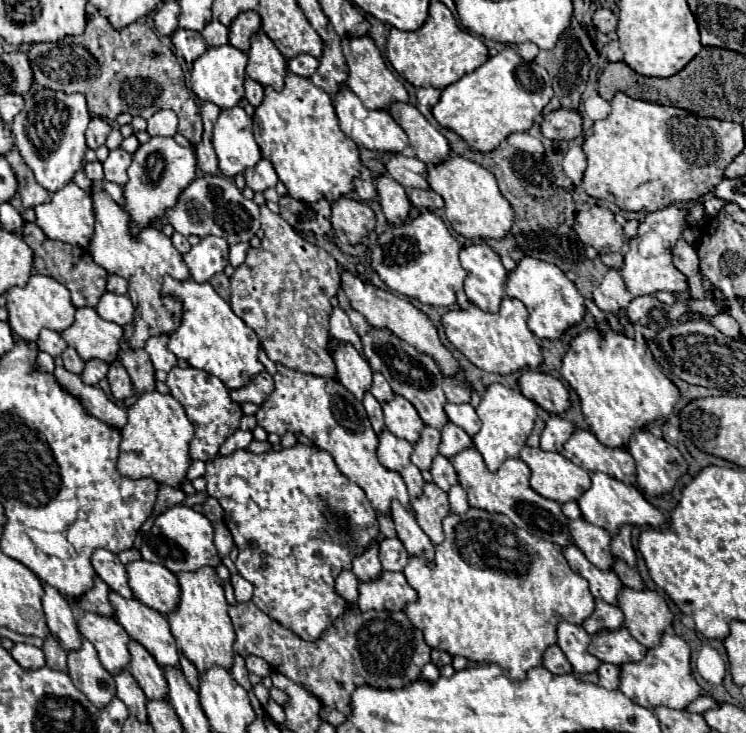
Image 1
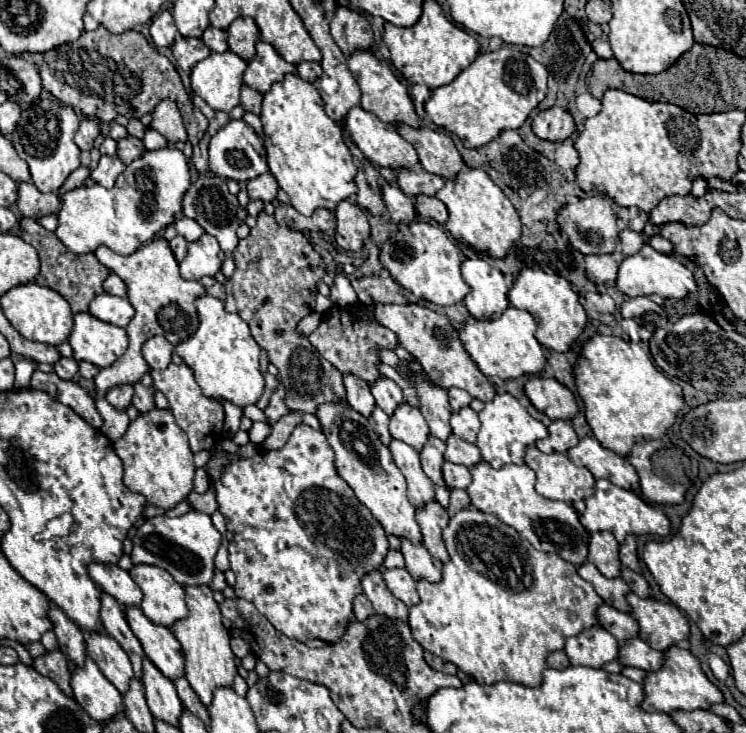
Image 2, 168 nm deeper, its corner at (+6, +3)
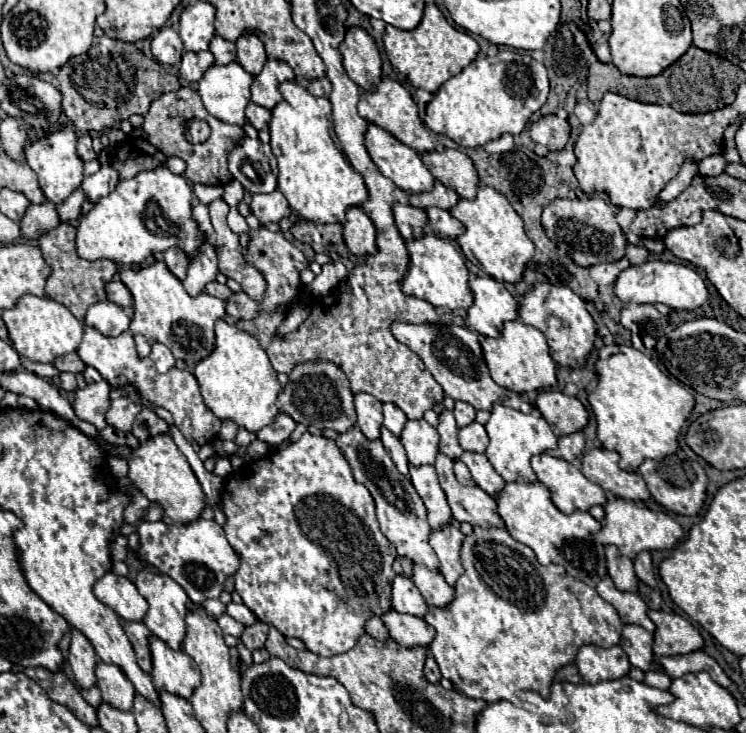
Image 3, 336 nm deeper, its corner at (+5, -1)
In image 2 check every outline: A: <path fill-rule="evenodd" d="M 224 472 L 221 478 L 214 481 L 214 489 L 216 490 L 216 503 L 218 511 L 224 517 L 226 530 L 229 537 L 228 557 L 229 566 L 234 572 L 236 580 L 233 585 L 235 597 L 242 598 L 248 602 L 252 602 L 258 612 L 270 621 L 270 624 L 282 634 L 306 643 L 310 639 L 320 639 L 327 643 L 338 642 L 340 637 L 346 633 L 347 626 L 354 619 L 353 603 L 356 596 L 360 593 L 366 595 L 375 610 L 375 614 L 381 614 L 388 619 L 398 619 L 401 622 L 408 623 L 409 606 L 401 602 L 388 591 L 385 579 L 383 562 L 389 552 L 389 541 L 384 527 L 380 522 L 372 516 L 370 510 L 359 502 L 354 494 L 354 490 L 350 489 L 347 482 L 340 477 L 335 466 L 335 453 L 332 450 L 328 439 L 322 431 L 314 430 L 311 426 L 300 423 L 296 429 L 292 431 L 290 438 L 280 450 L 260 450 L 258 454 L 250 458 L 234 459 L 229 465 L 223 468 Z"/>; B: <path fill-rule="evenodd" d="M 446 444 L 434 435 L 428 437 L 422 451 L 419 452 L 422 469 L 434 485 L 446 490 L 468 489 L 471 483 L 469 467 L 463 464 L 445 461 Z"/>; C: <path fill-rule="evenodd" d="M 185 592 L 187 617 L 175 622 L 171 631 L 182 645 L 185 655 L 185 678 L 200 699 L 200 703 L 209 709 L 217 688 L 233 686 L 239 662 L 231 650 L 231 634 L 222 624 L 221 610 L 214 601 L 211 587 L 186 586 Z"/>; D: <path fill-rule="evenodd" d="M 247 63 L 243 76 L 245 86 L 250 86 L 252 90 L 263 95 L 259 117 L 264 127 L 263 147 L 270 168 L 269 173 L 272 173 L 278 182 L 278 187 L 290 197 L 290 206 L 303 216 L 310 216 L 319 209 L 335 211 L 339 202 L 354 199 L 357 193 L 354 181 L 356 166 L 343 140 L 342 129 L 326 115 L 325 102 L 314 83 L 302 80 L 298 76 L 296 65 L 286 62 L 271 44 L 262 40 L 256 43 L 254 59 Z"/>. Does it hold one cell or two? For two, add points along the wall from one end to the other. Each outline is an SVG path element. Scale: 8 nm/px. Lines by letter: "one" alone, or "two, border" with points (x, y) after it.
A: two, border (382, 570), (371, 570), (361, 578), (360, 583), (363, 592)
B: two, border (445, 461), (441, 468), (442, 476), (443, 480), (452, 489)
C: one
D: two, border (296, 73), (288, 73), (262, 94)

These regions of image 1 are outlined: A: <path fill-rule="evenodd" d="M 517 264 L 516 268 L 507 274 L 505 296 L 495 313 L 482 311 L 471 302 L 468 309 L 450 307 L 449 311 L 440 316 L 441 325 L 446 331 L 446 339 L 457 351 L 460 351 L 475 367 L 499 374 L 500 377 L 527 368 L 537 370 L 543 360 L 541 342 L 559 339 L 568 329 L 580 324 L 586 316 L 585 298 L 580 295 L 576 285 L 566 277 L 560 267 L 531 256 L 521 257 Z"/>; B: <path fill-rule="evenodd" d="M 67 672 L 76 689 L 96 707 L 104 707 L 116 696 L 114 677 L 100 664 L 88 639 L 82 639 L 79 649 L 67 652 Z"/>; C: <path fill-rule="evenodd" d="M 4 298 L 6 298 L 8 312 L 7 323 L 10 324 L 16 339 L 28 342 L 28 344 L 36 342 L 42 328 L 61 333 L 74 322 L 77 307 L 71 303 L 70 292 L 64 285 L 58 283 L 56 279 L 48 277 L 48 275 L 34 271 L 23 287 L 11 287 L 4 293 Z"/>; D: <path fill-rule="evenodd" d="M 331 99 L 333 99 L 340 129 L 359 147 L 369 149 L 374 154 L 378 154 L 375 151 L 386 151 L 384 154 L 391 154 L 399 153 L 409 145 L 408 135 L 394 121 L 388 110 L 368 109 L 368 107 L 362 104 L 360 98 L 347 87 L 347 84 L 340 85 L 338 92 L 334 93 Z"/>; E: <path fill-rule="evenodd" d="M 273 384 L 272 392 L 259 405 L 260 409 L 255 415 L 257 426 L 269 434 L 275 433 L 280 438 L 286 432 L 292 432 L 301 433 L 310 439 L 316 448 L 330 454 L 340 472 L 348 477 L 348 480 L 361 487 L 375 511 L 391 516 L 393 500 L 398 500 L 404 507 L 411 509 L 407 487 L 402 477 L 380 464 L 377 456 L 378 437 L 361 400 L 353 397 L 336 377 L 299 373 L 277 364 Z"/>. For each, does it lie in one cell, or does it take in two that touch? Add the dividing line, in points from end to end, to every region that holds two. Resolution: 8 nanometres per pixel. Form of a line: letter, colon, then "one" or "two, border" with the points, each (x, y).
A: two, border (505, 296), (515, 297), (525, 306), (527, 310), (526, 324), (542, 340)
B: one
C: one
D: one
E: one

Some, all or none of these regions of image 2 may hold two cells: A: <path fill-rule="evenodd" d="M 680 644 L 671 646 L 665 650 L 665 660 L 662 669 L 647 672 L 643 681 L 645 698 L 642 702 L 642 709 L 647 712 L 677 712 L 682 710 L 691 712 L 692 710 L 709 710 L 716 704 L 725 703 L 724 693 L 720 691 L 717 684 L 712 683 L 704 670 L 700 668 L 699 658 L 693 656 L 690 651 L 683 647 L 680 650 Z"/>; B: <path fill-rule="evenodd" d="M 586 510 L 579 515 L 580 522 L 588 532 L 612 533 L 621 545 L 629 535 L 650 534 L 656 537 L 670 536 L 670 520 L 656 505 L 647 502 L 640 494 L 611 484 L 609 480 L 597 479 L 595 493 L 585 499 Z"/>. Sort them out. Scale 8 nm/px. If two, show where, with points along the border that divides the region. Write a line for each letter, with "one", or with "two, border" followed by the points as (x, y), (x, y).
A: one
B: one

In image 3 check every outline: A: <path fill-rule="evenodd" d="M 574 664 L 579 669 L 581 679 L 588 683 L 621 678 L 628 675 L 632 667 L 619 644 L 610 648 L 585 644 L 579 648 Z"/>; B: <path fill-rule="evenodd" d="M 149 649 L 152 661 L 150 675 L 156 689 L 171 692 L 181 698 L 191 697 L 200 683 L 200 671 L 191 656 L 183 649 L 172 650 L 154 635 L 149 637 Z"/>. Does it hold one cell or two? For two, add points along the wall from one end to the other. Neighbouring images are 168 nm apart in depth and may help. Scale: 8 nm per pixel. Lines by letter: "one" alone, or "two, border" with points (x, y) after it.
A: one
B: one

